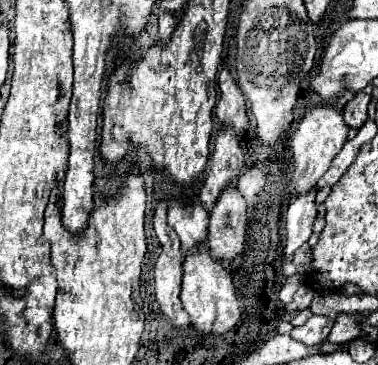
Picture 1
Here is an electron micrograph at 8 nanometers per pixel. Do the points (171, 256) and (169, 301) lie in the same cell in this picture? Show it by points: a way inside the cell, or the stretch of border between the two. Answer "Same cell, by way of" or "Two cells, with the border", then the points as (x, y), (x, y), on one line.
Same cell, by way of (170, 279)

